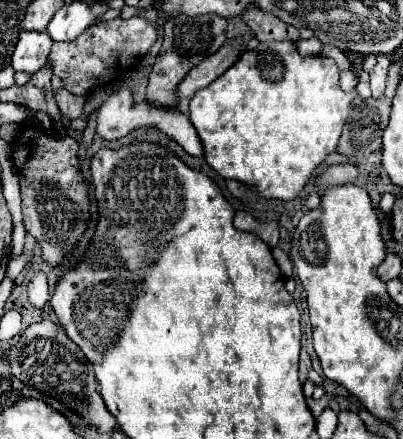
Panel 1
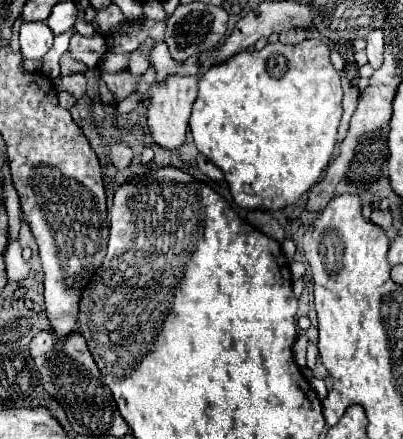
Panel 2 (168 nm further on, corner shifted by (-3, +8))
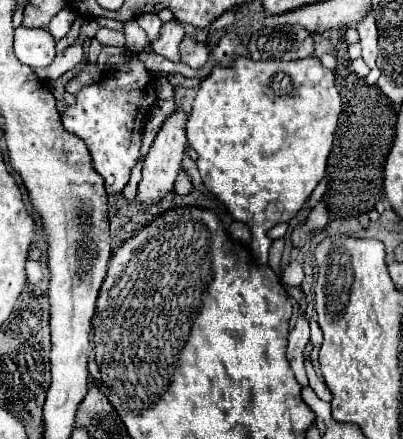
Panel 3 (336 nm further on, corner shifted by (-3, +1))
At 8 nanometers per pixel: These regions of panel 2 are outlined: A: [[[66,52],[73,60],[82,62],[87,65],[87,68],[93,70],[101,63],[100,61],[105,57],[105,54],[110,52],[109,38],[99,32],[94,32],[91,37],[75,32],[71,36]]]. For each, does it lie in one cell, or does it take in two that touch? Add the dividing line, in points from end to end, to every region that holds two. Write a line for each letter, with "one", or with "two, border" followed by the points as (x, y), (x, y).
A: one

